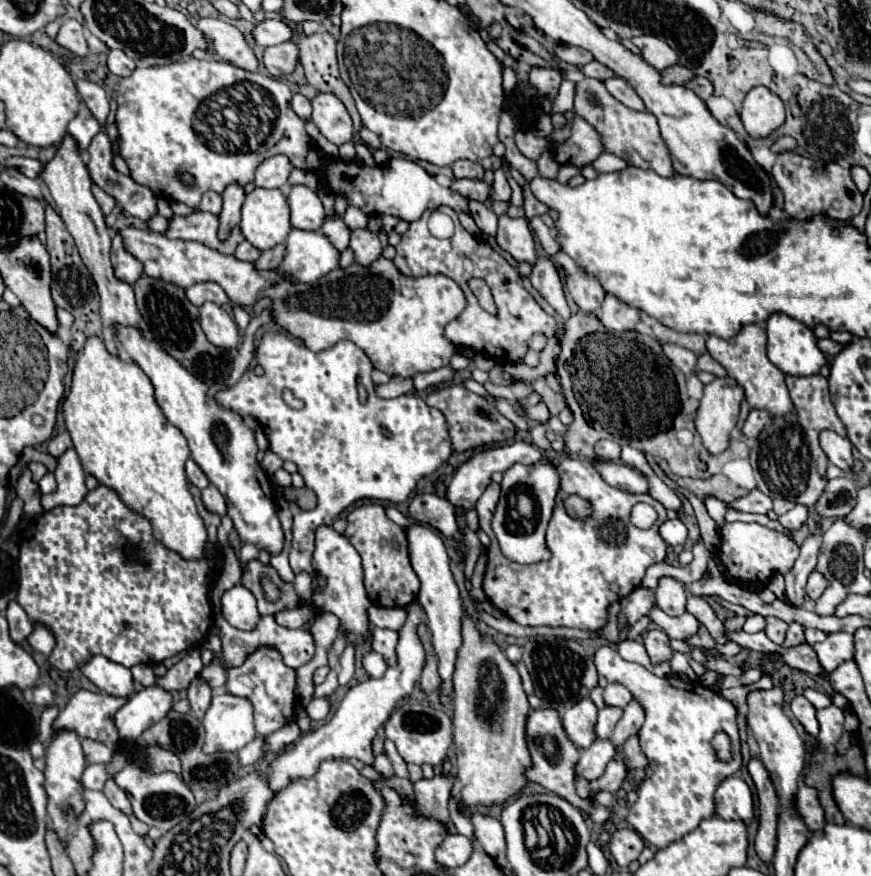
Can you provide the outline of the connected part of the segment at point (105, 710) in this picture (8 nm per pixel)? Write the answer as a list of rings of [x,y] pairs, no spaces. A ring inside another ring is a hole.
[[[79,690],[65,710],[57,716],[53,730],[75,730],[81,738],[103,742],[111,750],[117,748],[117,726],[113,726],[113,714],[127,702],[127,698],[111,696],[105,692]]]

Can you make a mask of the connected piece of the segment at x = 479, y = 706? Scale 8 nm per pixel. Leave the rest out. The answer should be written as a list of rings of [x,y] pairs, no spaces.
[[[467,612],[463,614],[461,636],[463,644],[461,650],[457,650],[457,670],[453,674],[453,742],[457,746],[457,774],[451,794],[461,800],[461,808],[465,810],[491,806],[519,794],[527,782],[523,770],[531,764],[531,756],[525,744],[525,718],[529,714],[529,702],[517,666],[505,658],[505,652],[493,640],[483,638],[475,618],[471,618]]]

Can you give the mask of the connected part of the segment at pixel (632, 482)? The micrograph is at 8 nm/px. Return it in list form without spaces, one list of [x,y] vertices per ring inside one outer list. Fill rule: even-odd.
[[[593,460],[593,466],[597,468],[597,472],[607,484],[619,490],[633,492],[633,494],[643,494],[649,490],[647,478],[631,466],[625,466],[621,462],[601,462],[601,460]]]

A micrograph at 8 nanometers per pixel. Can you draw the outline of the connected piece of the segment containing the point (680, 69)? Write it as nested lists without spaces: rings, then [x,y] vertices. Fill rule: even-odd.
[[[675,64],[671,68],[665,68],[661,74],[663,74],[663,82],[665,84],[685,84],[685,82],[689,82],[689,80],[695,78],[693,70],[691,68],[685,68],[681,64]]]

